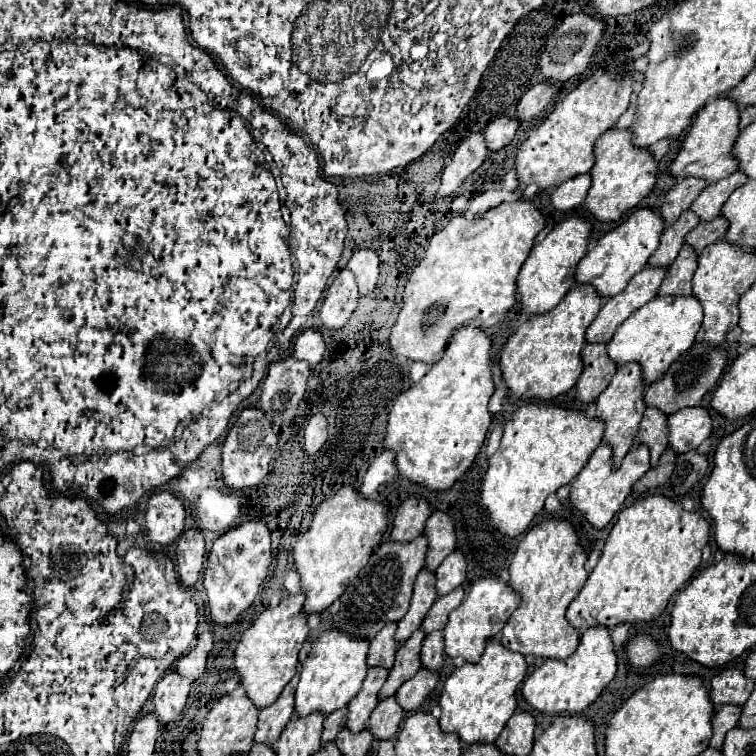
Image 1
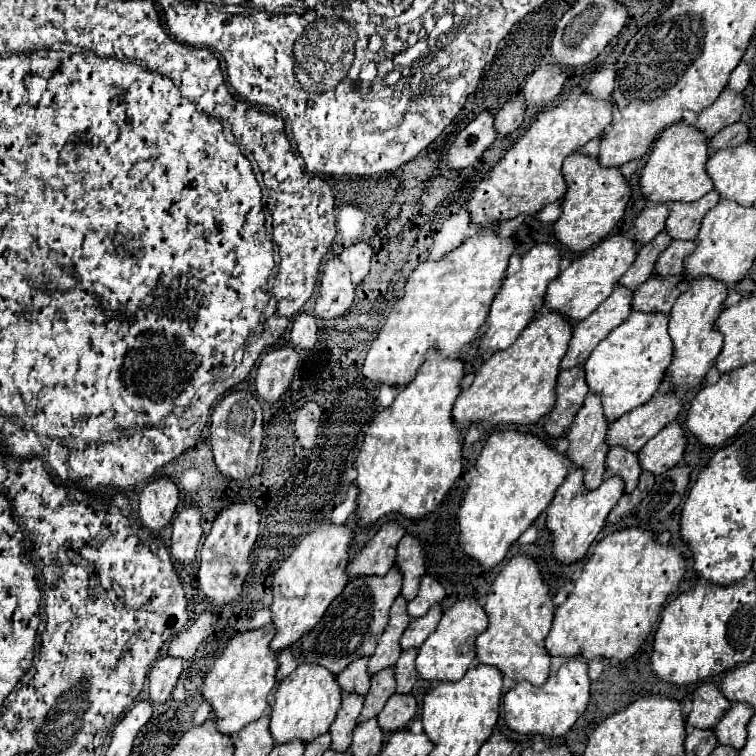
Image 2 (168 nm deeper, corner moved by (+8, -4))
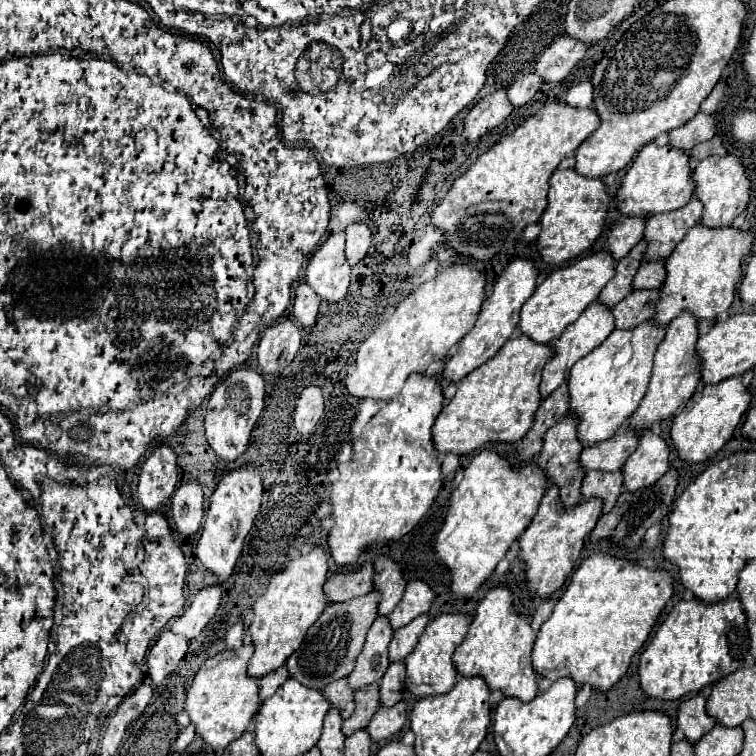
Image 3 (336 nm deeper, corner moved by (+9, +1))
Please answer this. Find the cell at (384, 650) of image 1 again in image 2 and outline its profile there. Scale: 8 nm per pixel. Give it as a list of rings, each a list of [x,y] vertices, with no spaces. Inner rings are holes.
[[[363,656],[361,660],[353,660],[353,664],[349,664],[349,668],[345,668],[345,672],[341,672],[337,676],[343,692],[357,692],[357,694],[367,694],[369,686],[371,686],[371,674],[367,670],[367,662],[369,656]]]

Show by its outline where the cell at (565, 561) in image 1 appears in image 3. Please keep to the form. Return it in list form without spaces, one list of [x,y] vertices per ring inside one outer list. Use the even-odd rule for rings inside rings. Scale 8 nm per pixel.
[[[494,587],[480,601],[476,615],[468,627],[466,639],[456,647],[452,661],[460,675],[482,677],[490,691],[502,691],[504,697],[516,697],[520,701],[530,701],[538,693],[538,675],[532,669],[532,645],[534,631],[530,629],[530,619],[522,617],[512,607],[512,597],[506,587]]]

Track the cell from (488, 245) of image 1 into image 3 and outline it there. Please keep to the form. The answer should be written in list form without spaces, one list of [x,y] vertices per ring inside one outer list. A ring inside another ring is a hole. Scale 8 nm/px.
[[[458,263],[448,267],[446,271],[440,271],[432,281],[426,281],[416,291],[412,291],[404,301],[396,305],[394,313],[382,325],[378,325],[372,335],[368,335],[362,341],[356,355],[356,369],[346,377],[348,393],[358,399],[372,397],[376,401],[382,401],[382,399],[390,401],[400,393],[404,381],[412,373],[424,373],[430,363],[444,359],[448,349],[454,343],[458,343],[474,327],[480,305],[484,301],[484,283],[486,281],[482,273],[478,273],[476,269],[470,269],[468,265]]]

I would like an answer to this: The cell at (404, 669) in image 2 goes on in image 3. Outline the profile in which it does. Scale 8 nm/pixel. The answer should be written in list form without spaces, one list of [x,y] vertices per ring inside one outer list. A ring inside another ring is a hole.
[[[390,663],[386,675],[380,681],[380,705],[392,707],[402,699],[404,679],[406,679],[404,663]]]

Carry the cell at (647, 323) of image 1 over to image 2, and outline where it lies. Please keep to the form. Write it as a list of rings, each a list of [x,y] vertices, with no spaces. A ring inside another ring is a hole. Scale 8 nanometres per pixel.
[[[631,312],[623,324],[599,342],[585,362],[589,388],[601,396],[609,422],[615,422],[625,412],[645,404],[661,386],[673,360],[673,342],[667,324],[669,316],[663,312]]]

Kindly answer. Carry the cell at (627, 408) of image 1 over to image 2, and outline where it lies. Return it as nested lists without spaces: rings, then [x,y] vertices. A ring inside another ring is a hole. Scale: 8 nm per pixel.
[[[589,392],[585,398],[583,408],[577,412],[573,424],[569,426],[569,450],[567,456],[575,466],[585,468],[585,486],[589,490],[595,490],[601,486],[605,478],[605,454],[609,452],[609,444],[605,440],[609,428],[609,420],[605,420],[605,412],[601,410],[601,398],[595,392]]]

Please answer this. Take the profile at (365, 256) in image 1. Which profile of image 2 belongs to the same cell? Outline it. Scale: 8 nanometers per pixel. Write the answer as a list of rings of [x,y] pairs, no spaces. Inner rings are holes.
[[[365,242],[353,244],[353,246],[349,246],[349,248],[345,248],[345,250],[341,252],[339,258],[341,258],[341,262],[343,262],[345,266],[349,266],[349,270],[351,270],[351,280],[353,280],[355,286],[359,286],[359,284],[363,282],[363,278],[369,274],[371,254],[373,254],[373,250],[371,250],[371,246],[365,244]]]

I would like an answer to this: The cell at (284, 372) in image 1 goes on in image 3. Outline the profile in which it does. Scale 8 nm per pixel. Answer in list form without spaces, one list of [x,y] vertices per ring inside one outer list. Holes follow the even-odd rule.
[[[278,321],[262,333],[256,347],[258,365],[264,373],[280,373],[298,353],[300,347],[300,327],[290,321]]]

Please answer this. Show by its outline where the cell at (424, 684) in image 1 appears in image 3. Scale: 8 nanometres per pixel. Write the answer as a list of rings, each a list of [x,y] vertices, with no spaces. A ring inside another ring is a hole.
[[[400,701],[394,707],[378,707],[366,731],[374,743],[388,741],[406,723],[406,705]]]

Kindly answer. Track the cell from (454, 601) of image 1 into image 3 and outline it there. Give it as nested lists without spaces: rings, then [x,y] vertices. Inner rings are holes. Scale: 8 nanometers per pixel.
[[[420,615],[414,621],[410,621],[404,629],[394,631],[392,641],[388,645],[388,659],[390,661],[404,661],[408,657],[408,653],[414,649],[418,637],[424,633],[424,627],[428,621],[430,621],[428,615]]]

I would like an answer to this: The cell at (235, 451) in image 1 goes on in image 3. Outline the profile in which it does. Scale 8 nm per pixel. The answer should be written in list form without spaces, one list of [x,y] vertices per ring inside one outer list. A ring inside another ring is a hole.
[[[234,369],[230,371],[212,391],[204,415],[204,427],[206,427],[206,439],[208,445],[226,461],[234,461],[240,457],[246,447],[252,433],[252,427],[258,419],[258,415],[264,409],[264,379],[254,369]]]

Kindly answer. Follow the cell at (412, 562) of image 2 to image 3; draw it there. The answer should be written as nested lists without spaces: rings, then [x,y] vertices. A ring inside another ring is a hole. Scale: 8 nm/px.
[[[376,557],[374,559],[374,589],[380,593],[380,607],[378,617],[392,613],[398,601],[404,595],[406,581],[402,579],[400,567],[390,557]]]

